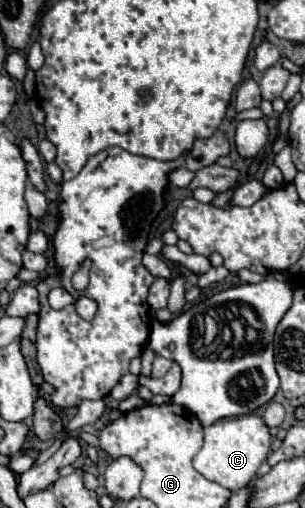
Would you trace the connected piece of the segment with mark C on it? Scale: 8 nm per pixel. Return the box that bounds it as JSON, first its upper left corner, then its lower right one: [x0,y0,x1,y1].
[194,414,270,490]

